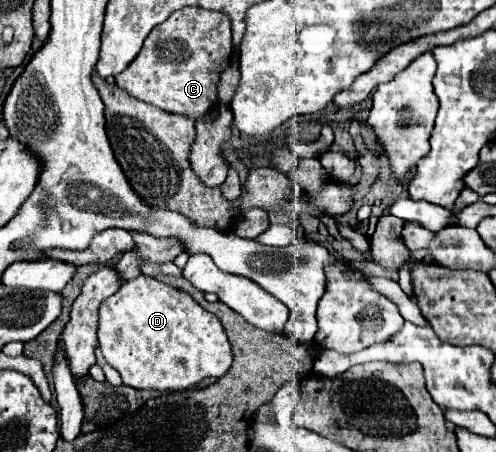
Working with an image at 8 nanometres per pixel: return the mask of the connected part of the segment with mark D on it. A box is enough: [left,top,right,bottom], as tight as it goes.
[99,277,233,391]

